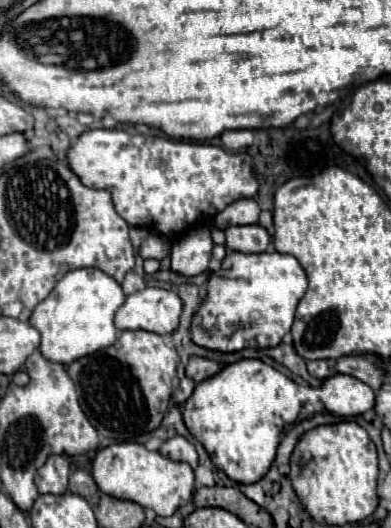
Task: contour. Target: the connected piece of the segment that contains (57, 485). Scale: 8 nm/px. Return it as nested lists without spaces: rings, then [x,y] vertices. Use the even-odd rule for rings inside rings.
[[[52,455],[36,472],[34,484],[40,494],[64,494],[68,488],[70,463],[66,455]]]

